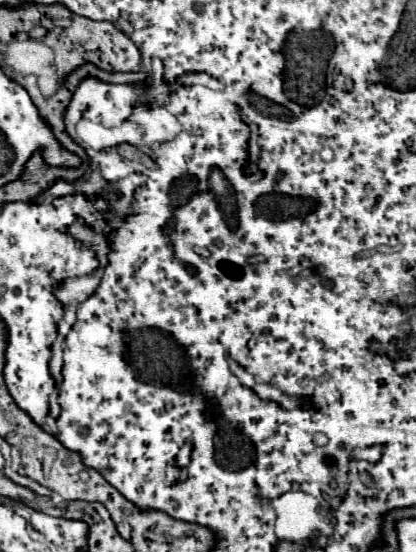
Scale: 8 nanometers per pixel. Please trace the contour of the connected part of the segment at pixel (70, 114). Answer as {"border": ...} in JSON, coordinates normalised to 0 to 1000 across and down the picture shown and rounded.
{"border":[[[209,141],[195,149],[166,196],[156,203],[156,228],[171,250],[180,250],[185,214],[228,214],[248,228],[286,228],[310,217],[320,192],[329,185],[329,170],[310,167],[310,156],[291,152],[252,152],[233,141]]]}

